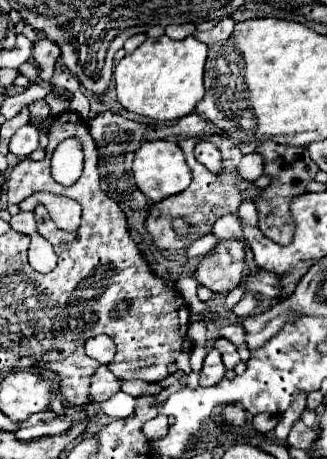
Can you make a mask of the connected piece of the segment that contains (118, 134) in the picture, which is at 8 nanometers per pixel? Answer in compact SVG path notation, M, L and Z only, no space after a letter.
M101 112L95 120L89 120L89 132L97 144L99 150L99 174L101 174L101 190L113 198L117 204L123 204L131 210L151 210L153 202L149 198L145 198L139 190L137 184L133 182L133 172L131 172L131 164L135 158L135 150L145 142L145 140L173 140L179 142L185 136L195 136L201 130L205 130L205 120L199 114L189 114L187 118L179 120L173 126L167 124L157 124L157 128L153 124L141 124L141 122L133 122L123 118L121 114L115 112Z

